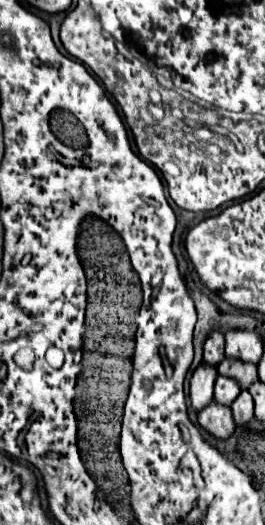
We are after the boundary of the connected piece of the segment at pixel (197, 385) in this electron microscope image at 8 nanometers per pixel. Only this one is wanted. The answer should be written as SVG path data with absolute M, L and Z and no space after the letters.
M200 363L190 379L190 401L196 411L206 407L214 395L214 381L216 381L216 367L204 367Z

